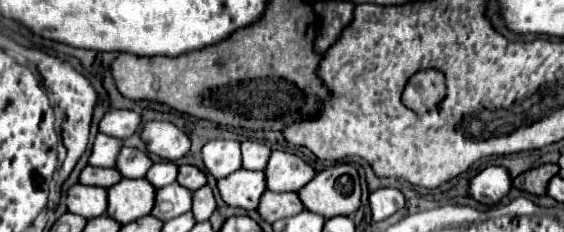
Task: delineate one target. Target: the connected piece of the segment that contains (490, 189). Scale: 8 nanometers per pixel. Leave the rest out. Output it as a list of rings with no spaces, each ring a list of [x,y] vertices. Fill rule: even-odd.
[[[487,167],[469,181],[469,197],[483,203],[499,203],[511,189],[511,177],[503,167]]]

